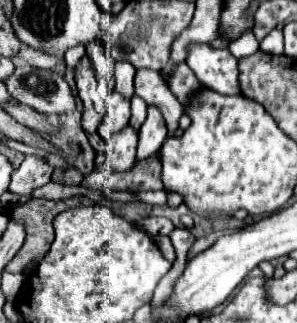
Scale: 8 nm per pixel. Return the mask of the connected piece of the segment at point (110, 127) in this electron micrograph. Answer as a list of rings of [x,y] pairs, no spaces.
[[[116,90],[112,92],[112,96],[108,98],[108,112],[102,120],[102,128],[108,134],[116,134],[120,130],[124,130],[130,122],[130,102],[124,100]]]

